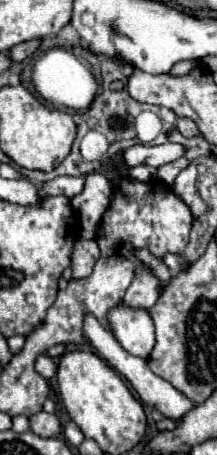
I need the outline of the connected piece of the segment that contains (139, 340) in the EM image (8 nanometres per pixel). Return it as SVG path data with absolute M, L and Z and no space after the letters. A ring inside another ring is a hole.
M119 303L115 309L111 309L109 323L115 339L127 353L143 359L149 357L155 345L155 329L149 311L129 309Z

